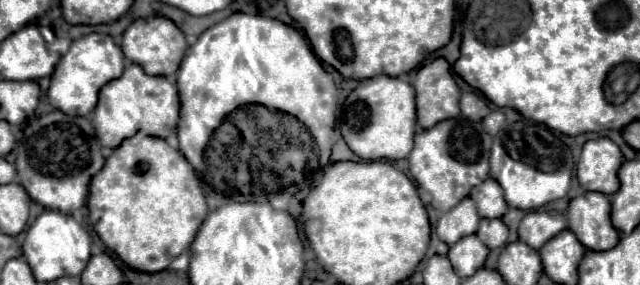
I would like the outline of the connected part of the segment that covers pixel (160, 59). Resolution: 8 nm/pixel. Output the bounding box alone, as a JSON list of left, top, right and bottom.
[121,17,187,75]

